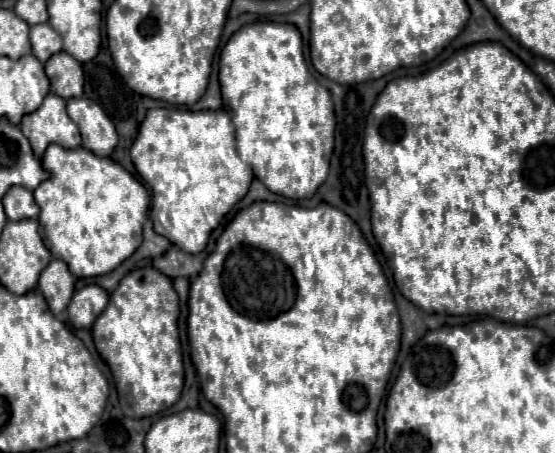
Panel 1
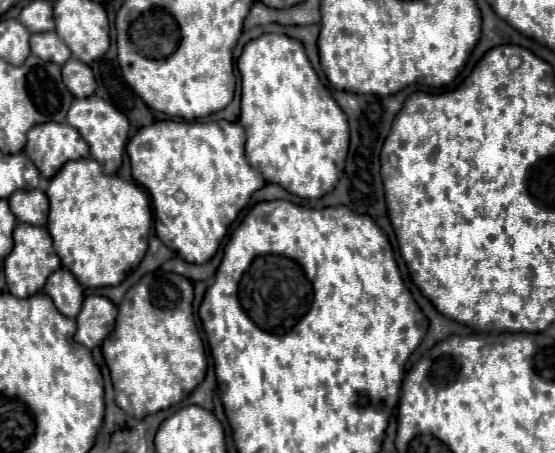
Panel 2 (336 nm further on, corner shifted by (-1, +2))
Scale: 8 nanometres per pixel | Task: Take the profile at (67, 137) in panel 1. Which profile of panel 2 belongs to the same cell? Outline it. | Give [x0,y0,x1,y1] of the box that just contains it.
[24,123,88,179]

